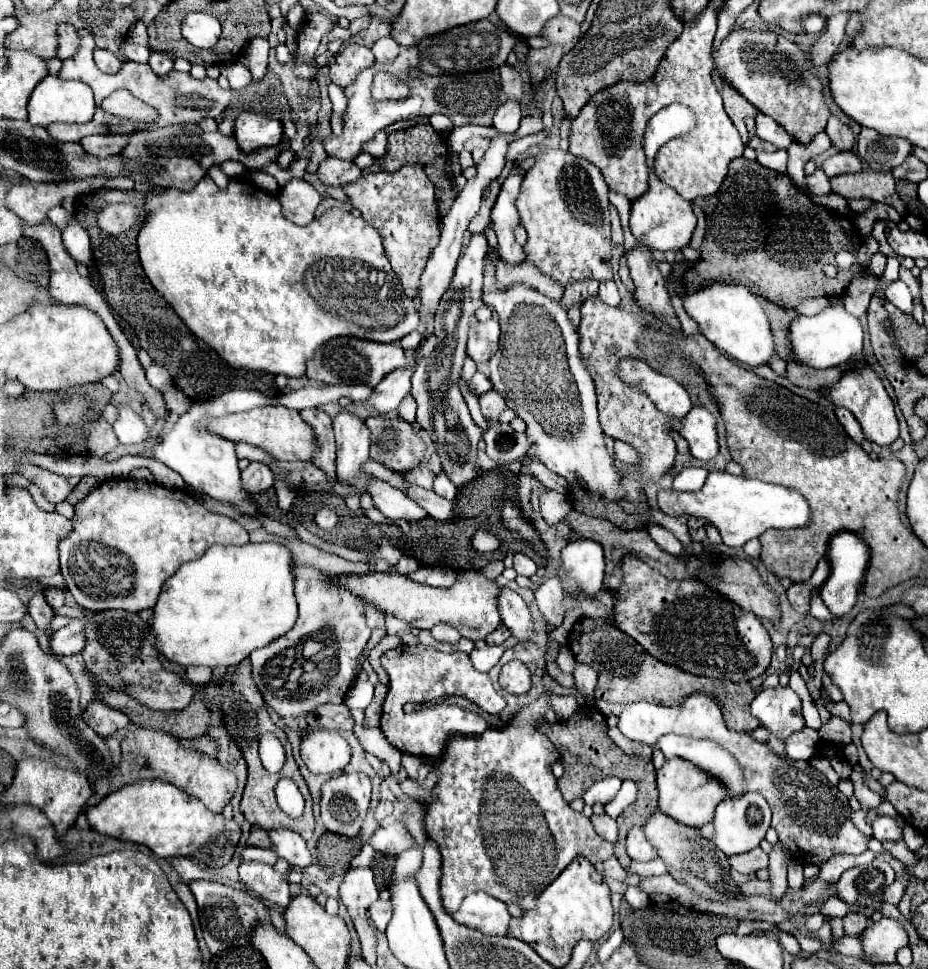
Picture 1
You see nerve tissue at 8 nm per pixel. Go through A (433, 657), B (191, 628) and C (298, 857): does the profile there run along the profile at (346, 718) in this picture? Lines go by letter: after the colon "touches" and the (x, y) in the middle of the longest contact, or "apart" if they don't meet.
A: apart
B: apart
C: apart

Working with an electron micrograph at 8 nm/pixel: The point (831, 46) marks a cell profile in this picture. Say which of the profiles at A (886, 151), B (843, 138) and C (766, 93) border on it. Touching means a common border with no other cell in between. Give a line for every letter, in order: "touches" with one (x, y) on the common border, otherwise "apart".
A: apart
B: apart
C: touches (810, 60)

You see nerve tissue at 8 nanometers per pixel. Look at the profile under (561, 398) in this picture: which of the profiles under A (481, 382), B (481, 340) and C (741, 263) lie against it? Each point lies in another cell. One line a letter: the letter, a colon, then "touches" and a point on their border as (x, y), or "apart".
A: touches (491, 382)
B: touches (498, 341)
C: apart

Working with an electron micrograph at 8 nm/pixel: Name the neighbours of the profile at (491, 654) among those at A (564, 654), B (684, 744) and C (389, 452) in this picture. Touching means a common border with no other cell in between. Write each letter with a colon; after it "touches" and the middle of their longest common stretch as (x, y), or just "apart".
A: apart
B: apart
C: apart

